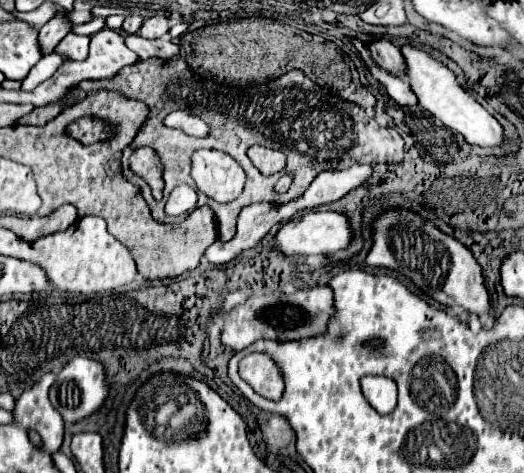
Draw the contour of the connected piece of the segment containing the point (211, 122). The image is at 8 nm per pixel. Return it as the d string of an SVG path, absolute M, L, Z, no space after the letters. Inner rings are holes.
M175 55L169 61L163 59L147 59L147 61L137 61L135 65L123 67L115 77L109 79L99 79L99 81L83 81L79 87L75 87L69 95L67 101L59 103L57 107L49 107L55 111L43 111L33 109L29 115L21 117L17 123L19 125L39 125L53 119L59 111L65 107L85 99L87 95L95 91L117 91L127 99L137 99L147 105L149 115L131 141L133 147L151 147L159 155L163 163L163 179L165 187L163 198L159 203L153 199L147 199L147 205L151 209L151 215L161 221L161 223L181 223L181 219L169 217L165 213L165 201L171 191L187 183L195 189L195 181L191 177L191 157L195 151L203 149L219 149L231 155L245 171L247 181L243 187L243 193L231 201L231 203L219 203L214 201L204 193L197 192L197 207L207 205L219 225L219 237L223 241L229 241L235 235L235 223L237 215L241 209L249 203L255 201L269 201L273 195L273 183L279 179L279 175L263 177L251 161L247 159L245 151L251 145L263 145L263 147L275 147L287 155L287 167L295 171L295 183L291 189L281 195L281 201L289 201L299 197L307 185L313 181L315 175L319 175L325 169L345 169L351 167L353 163L397 163L403 159L403 137L393 129L393 127L381 127L373 117L369 117L359 105L353 105L345 99L341 99L335 93L329 93L327 89L319 87L313 83L309 77L303 75L303 71L293 69L285 75L281 75L275 81L261 83L261 85L247 85L247 87L229 87L221 85L209 77L197 75L191 71L187 61L179 55ZM175 109L189 109L193 115L201 117L209 127L211 135L207 139L197 139L185 135L181 129L167 129L161 125L163 117Z

